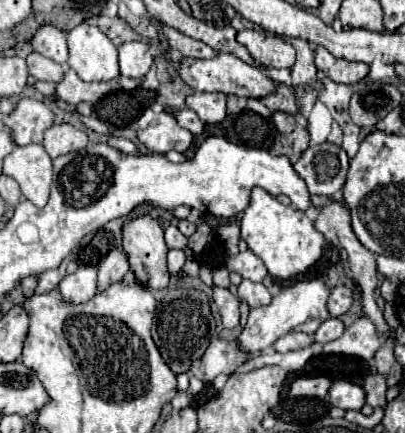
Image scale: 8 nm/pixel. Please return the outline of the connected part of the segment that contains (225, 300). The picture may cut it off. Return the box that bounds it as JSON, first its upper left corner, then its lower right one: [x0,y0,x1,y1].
[213,288,239,330]

